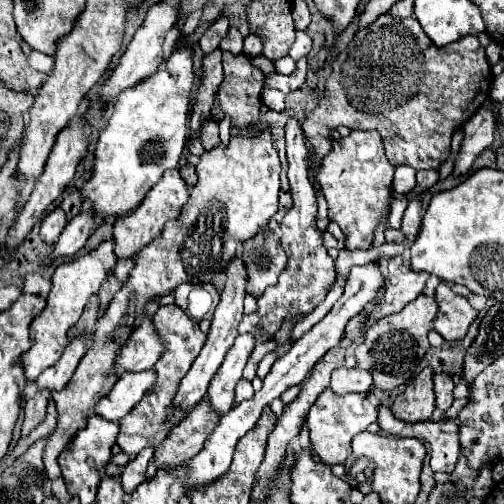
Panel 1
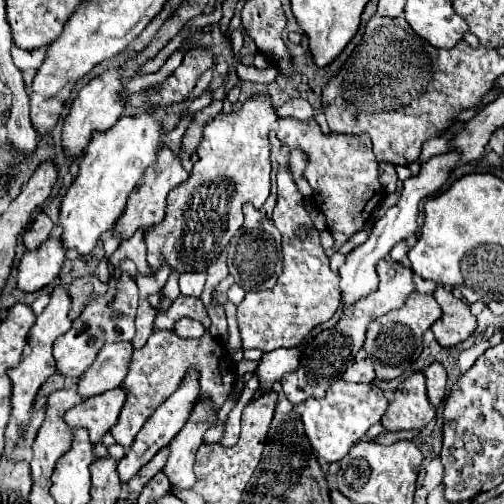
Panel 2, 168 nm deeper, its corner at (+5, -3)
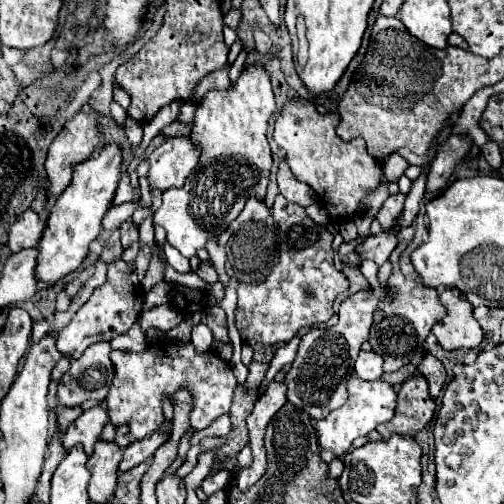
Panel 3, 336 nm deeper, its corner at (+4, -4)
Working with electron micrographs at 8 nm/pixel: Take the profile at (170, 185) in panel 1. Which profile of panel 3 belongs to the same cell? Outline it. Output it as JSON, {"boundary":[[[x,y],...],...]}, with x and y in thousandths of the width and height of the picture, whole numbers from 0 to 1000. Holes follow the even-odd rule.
{"boundary":[[[341,270],[321,290],[298,306],[298,369],[333,377],[341,369],[361,369],[373,345],[389,333],[397,310],[393,286],[377,270]]]}

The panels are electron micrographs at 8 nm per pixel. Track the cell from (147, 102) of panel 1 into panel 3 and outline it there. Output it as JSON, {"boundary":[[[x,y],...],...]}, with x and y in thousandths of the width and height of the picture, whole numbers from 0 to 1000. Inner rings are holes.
{"boundary":[[[214,286],[194,306],[187,306],[183,313],[175,313],[171,321],[147,333],[143,361],[115,389],[71,488],[75,496],[71,556],[83,560],[91,571],[107,567],[131,544],[147,540],[171,512],[175,488],[194,468],[202,433],[222,405],[230,365],[238,357],[238,321],[242,321],[242,306],[234,286]]]}

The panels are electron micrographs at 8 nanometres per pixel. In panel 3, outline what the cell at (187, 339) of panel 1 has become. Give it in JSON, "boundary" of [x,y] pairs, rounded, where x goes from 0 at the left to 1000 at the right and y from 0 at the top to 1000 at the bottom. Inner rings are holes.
{"boundary":[[[313,679],[294,687],[278,702],[246,702],[246,698],[222,698],[218,702],[230,746],[222,758],[222,770],[210,786],[214,806],[214,829],[230,845],[254,841],[258,845],[258,869],[278,873],[317,849],[325,837],[321,821],[321,786],[345,790],[345,778],[361,766],[377,770],[385,786],[385,813],[377,821],[377,845],[385,853],[405,853],[417,845],[433,825],[452,821],[460,802],[460,782],[468,770],[468,750],[460,742],[456,722],[437,714],[425,698],[401,698],[389,702],[385,687],[373,683],[345,683],[345,679]]]}

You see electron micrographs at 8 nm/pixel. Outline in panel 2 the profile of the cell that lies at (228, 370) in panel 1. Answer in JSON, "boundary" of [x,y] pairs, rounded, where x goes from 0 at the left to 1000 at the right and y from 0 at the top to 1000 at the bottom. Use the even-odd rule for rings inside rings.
{"boundary":[[[399,788],[387,800],[367,847],[339,875],[335,915],[323,935],[335,946],[343,966],[387,962],[387,938],[383,938],[387,899],[403,879],[407,855],[431,839],[431,827],[435,827],[435,815],[423,808],[423,796],[415,788]]]}

